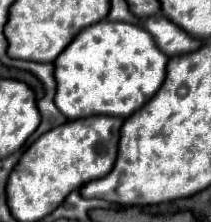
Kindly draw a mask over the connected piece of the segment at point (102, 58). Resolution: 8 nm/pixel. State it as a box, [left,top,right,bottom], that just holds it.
[53,20,169,120]

